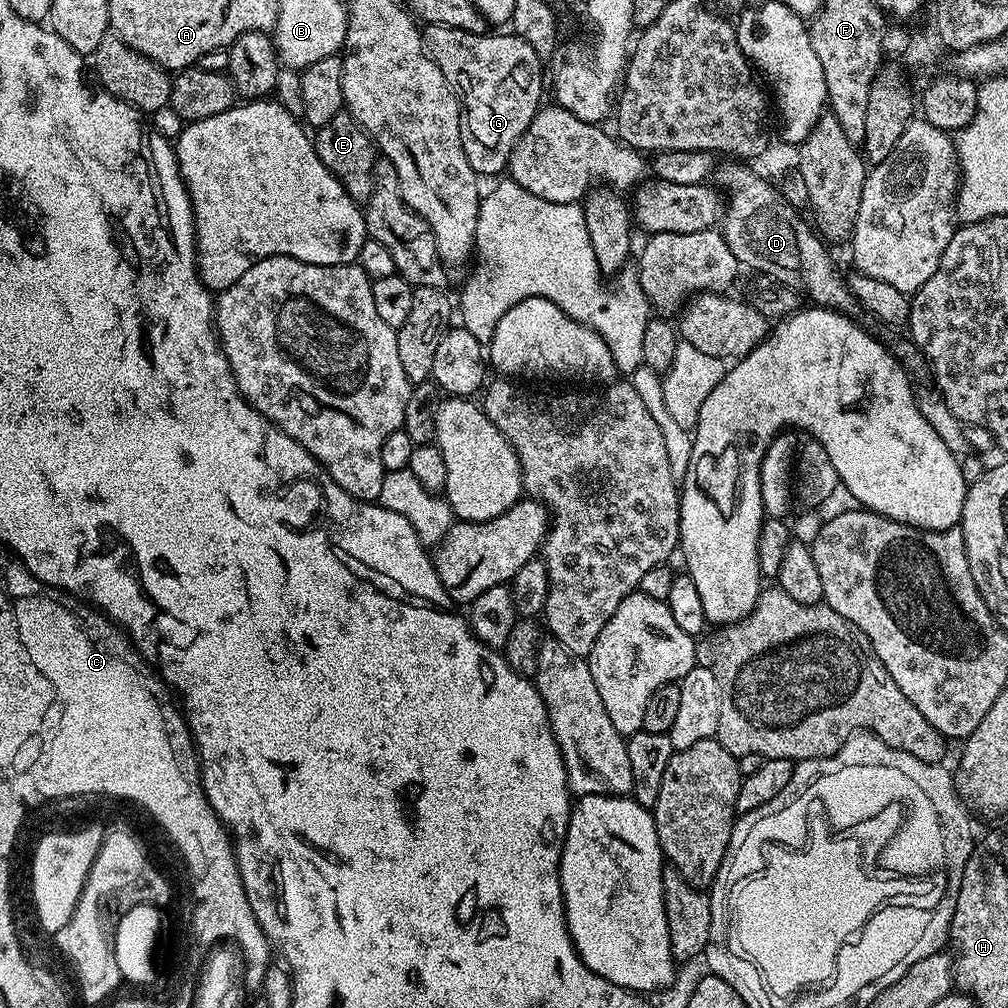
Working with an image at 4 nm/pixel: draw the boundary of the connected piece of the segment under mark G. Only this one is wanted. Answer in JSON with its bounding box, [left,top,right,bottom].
[422,24,544,178]

